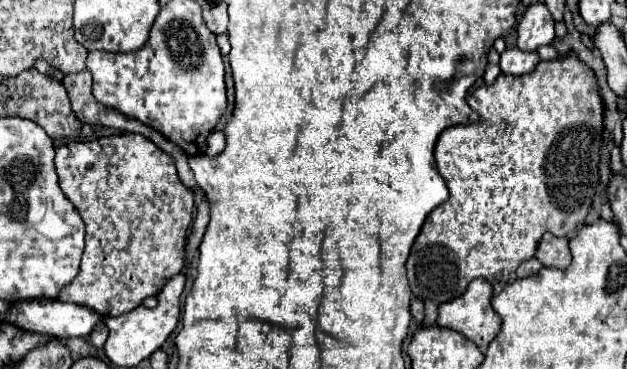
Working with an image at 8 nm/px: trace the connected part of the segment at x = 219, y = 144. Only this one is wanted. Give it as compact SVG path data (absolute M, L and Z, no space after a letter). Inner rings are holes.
M214 131L210 137L208 137L208 147L206 147L206 155L214 157L214 155L220 155L220 151L224 149L224 133L222 131Z

